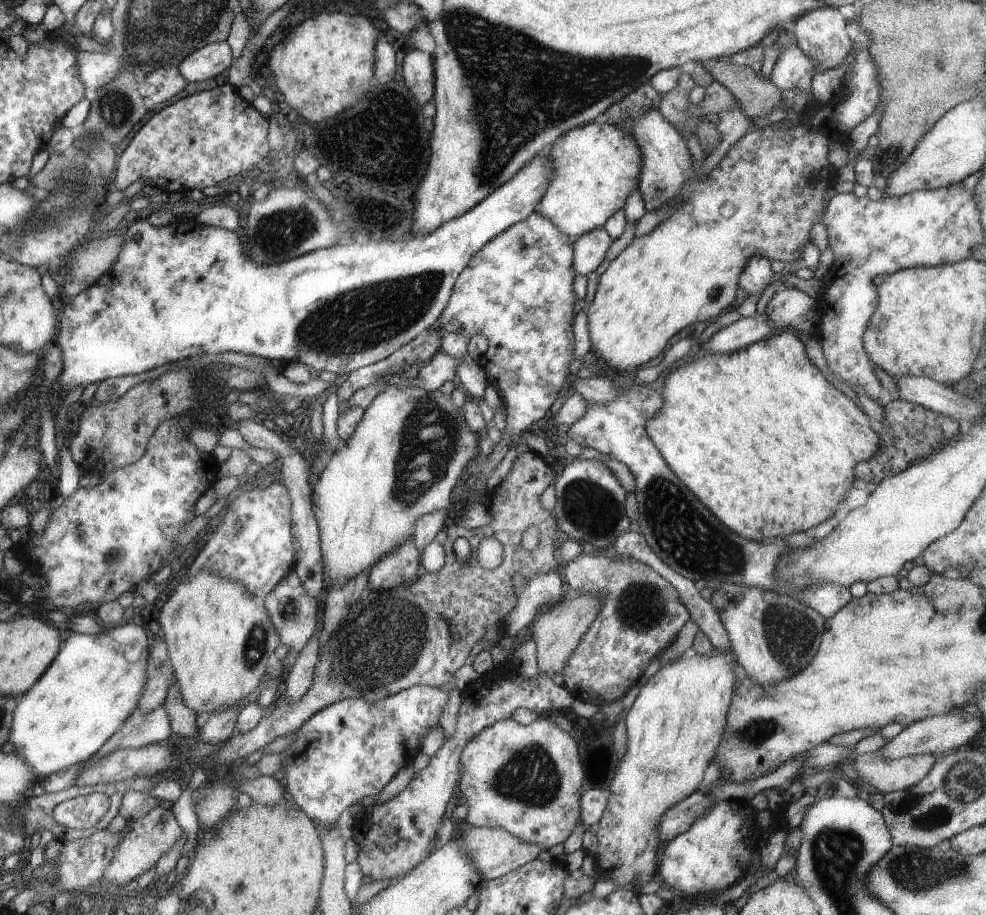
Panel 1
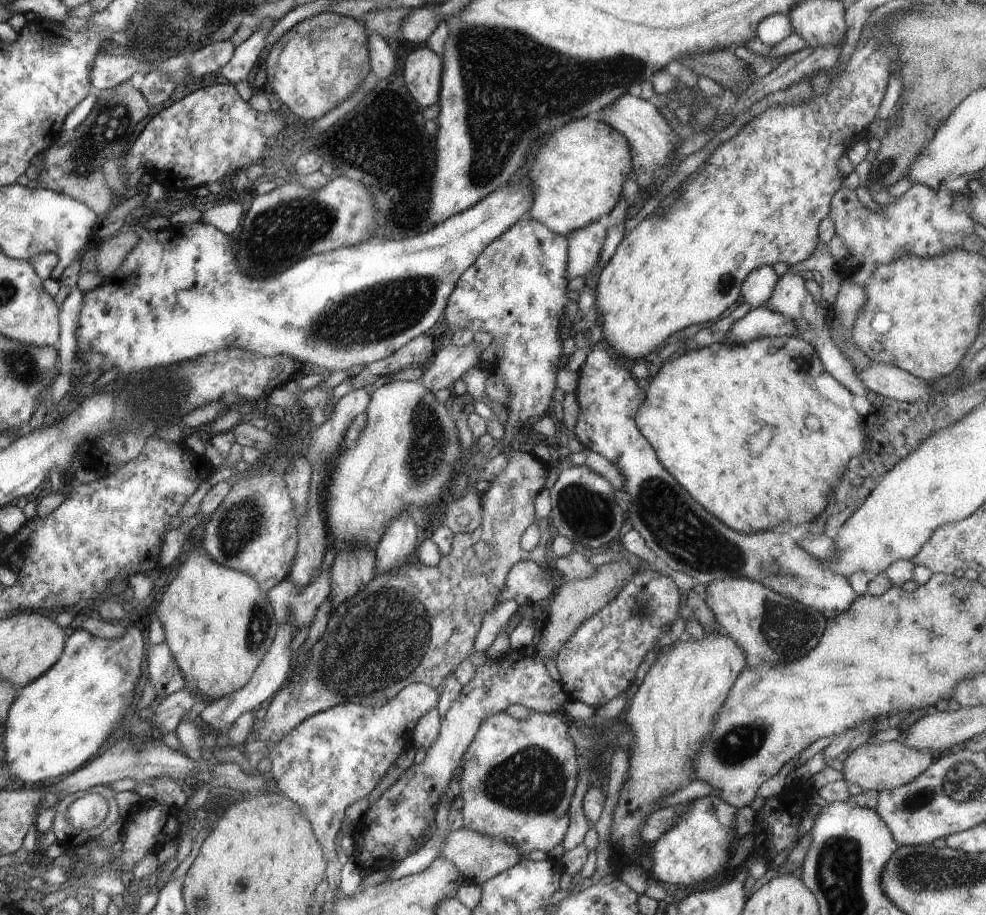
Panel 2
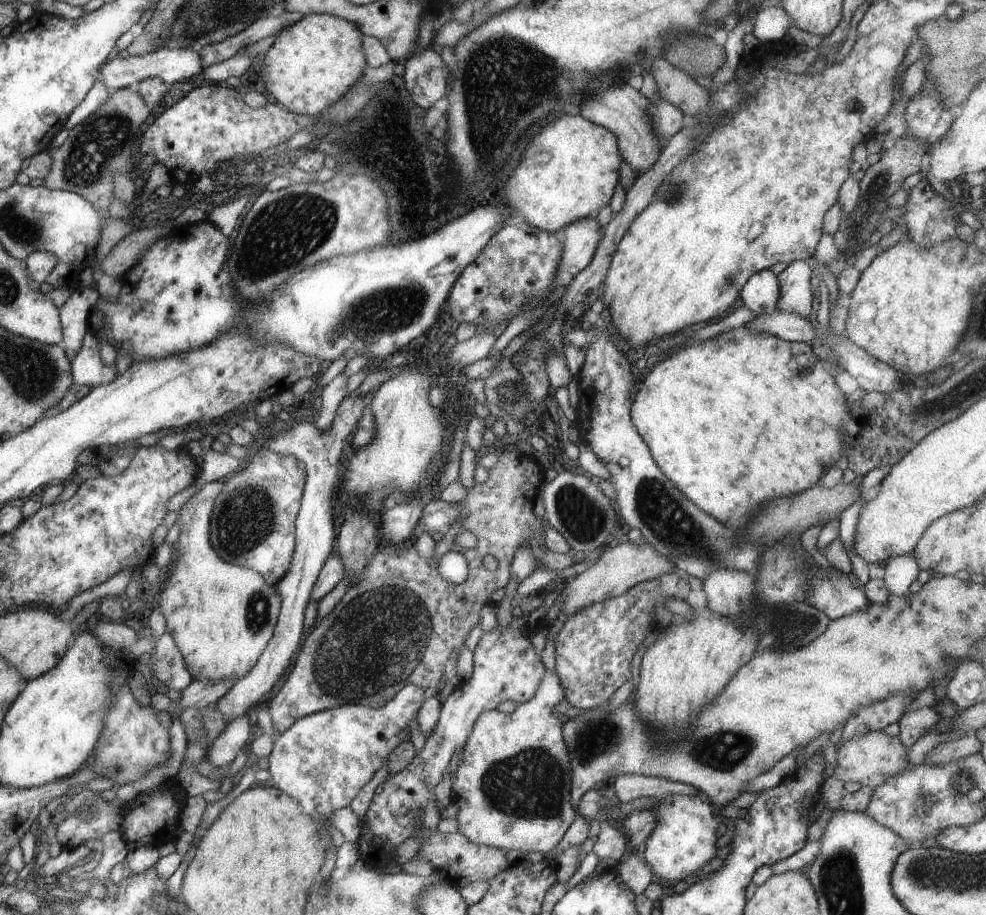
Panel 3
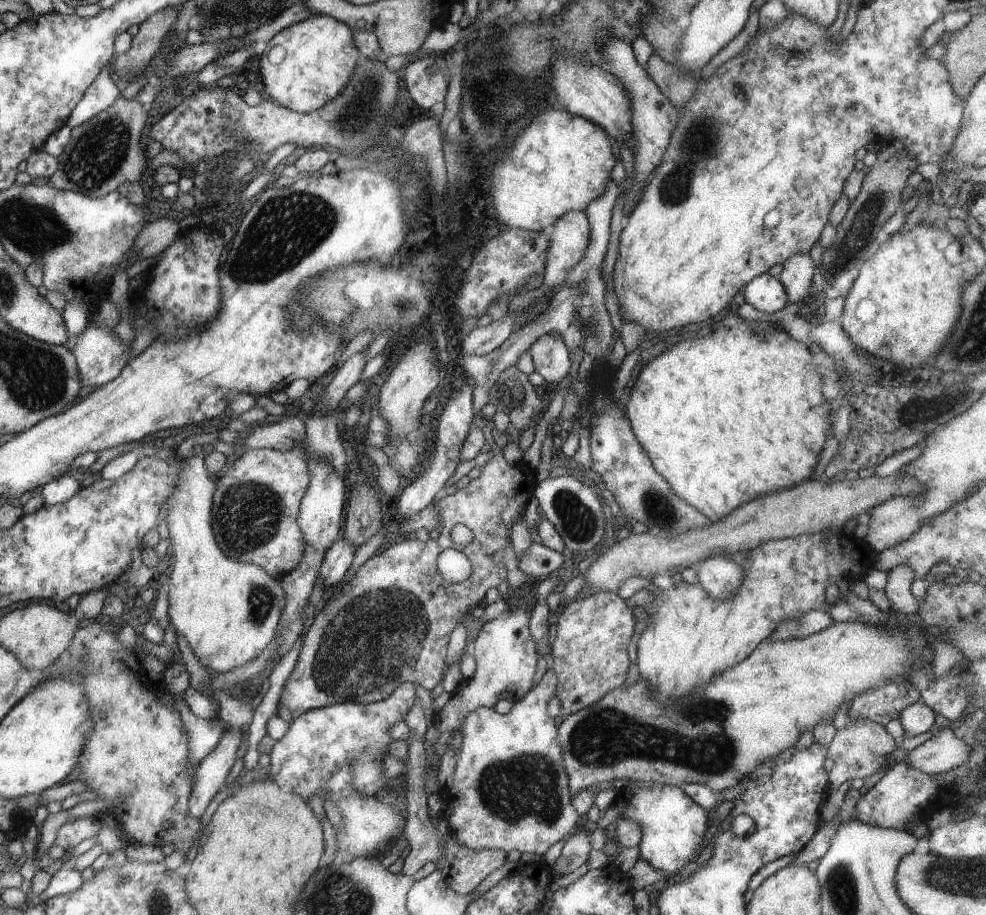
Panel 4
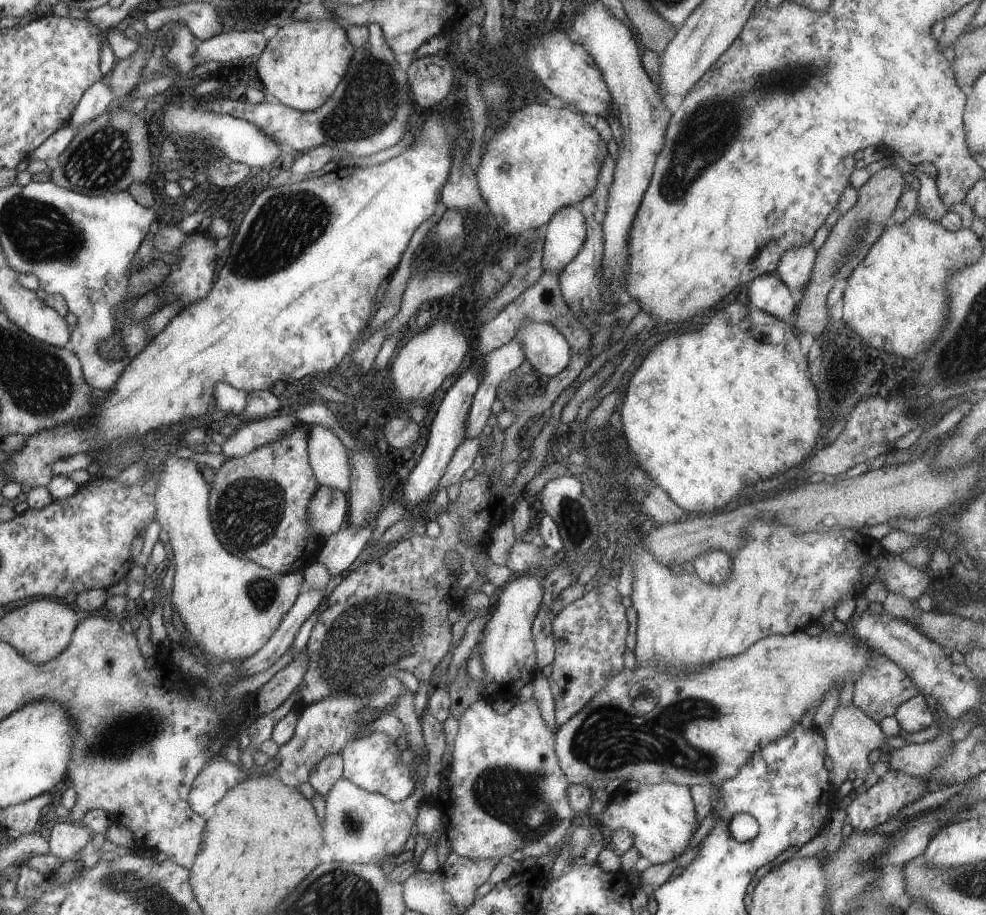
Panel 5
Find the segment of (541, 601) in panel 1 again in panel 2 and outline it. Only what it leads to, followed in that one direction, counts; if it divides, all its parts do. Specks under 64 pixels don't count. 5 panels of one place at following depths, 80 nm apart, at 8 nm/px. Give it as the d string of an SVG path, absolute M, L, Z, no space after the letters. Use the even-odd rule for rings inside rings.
M520 560L512 566L507 575L507 582L500 594L500 601L518 602L518 611L515 613L522 619L520 608L532 608L541 600L550 600L556 590L555 571L547 571L536 562Z

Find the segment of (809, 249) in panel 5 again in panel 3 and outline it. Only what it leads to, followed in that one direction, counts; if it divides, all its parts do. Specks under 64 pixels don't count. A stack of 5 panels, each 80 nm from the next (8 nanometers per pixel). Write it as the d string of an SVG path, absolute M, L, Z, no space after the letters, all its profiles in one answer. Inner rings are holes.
M804 260L790 262L784 272L778 274L780 298L777 311L800 314L808 319L812 314L812 284L811 276L815 274Z

